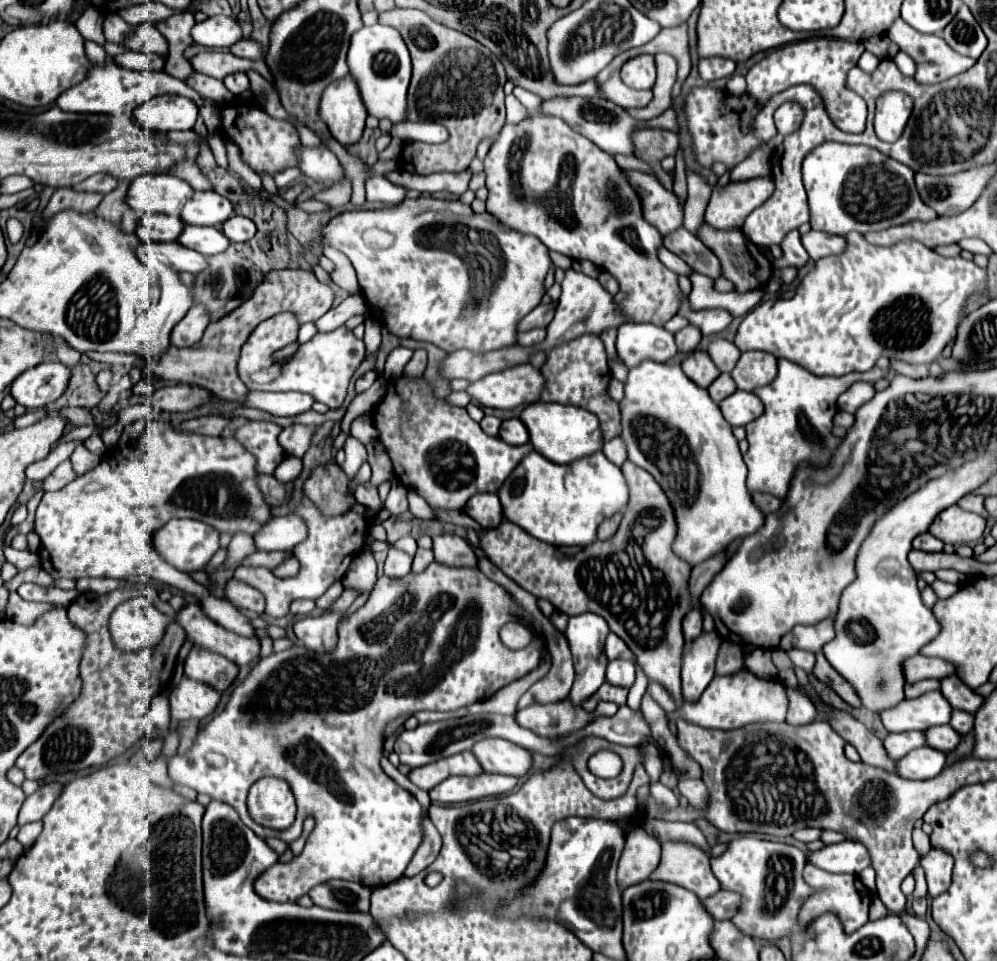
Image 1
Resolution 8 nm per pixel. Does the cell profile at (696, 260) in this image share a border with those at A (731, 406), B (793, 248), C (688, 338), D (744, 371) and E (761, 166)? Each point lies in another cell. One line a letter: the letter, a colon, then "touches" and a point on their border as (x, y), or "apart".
A: apart
B: apart
C: apart
D: apart
E: apart

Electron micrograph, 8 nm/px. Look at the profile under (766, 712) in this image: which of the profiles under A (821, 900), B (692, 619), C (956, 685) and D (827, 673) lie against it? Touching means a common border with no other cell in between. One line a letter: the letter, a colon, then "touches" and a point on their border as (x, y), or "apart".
A: apart
B: apart
C: apart
D: apart

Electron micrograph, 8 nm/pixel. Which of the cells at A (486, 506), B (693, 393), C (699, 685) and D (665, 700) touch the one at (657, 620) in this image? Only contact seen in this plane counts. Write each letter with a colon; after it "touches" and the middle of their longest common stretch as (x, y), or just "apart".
A: touches (494, 527)
B: touches (671, 507)
C: touches (680, 677)
D: touches (666, 690)

